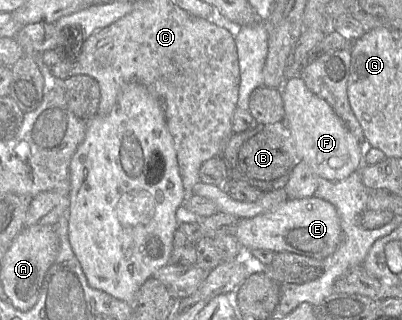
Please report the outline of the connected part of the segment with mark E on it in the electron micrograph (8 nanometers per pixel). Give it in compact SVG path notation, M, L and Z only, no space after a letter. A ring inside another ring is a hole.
M317 196L288 199L274 210L240 219L233 234L245 251L253 249L291 252L324 260L335 252L342 238L338 212L333 204Z

